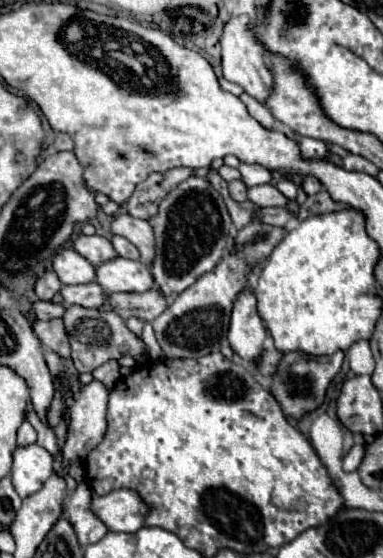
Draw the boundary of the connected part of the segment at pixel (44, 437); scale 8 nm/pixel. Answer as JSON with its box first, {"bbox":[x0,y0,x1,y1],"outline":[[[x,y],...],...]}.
{"bbox":[27,411,57,457],"outline":[[[29,411],[27,413],[27,421],[35,427],[35,431],[37,431],[37,445],[41,445],[43,449],[47,449],[53,457],[57,455],[57,437],[55,437],[55,433],[53,433],[53,429],[51,427],[47,427],[47,425],[43,425],[43,421],[37,417],[37,413],[35,411]]]}

